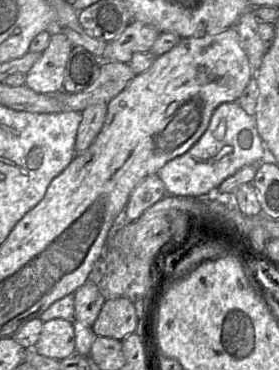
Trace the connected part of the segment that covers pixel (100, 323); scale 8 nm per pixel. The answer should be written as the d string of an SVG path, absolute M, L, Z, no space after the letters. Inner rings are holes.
M120 297L105 300L91 328L96 336L123 340L136 331L137 324L134 303Z

